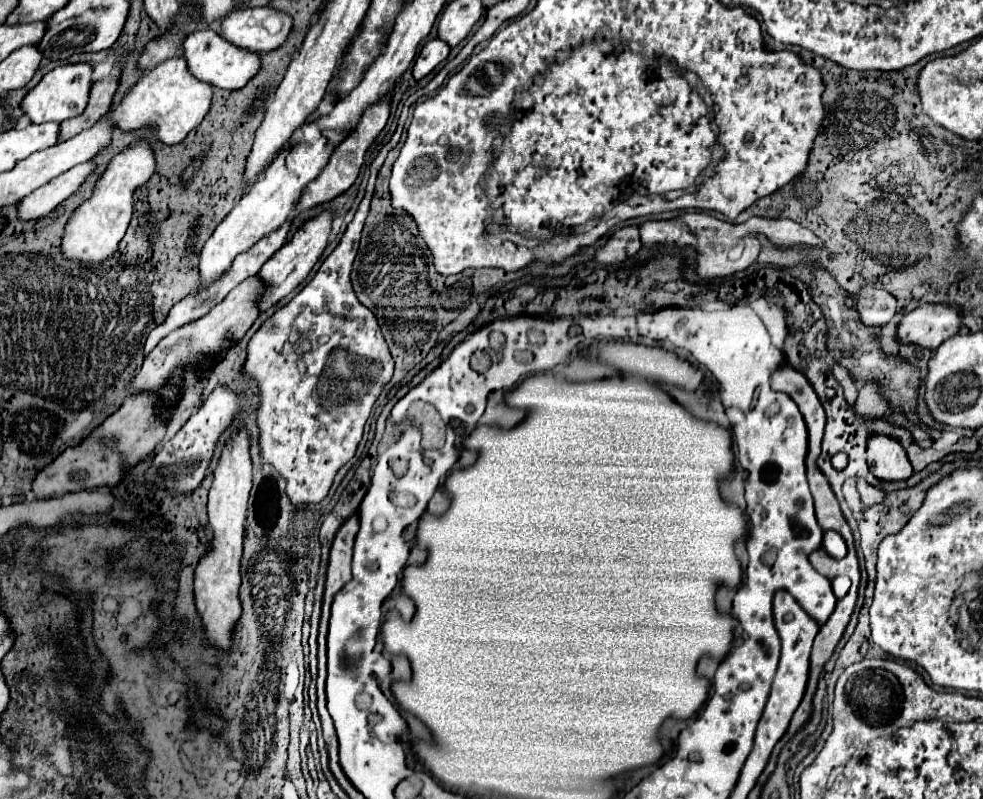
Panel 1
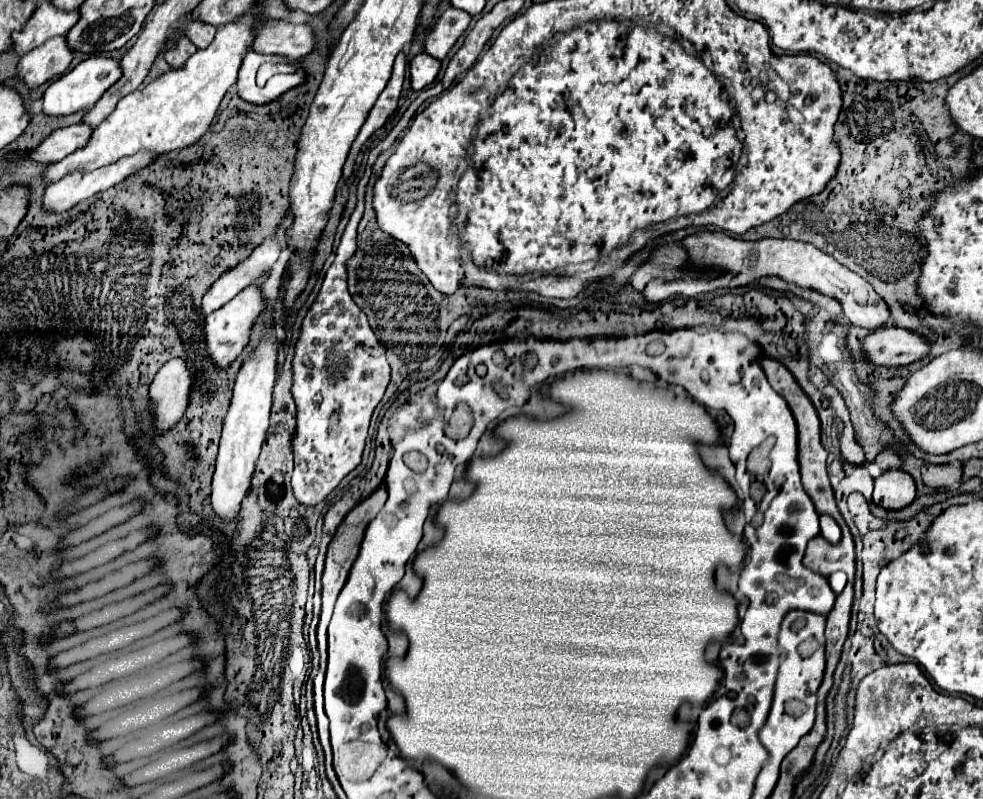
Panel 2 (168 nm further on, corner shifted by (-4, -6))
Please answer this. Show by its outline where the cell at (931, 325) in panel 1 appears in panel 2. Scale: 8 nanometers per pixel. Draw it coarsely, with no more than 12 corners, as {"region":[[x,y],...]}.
{"region":[[901,327],[873,331],[863,349],[875,365],[911,365],[933,343]]}

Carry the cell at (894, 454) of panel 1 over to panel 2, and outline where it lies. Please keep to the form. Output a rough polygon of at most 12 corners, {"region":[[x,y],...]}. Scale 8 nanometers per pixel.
{"region":[[905,471],[875,479],[873,501],[901,509],[915,499],[915,481]]}

